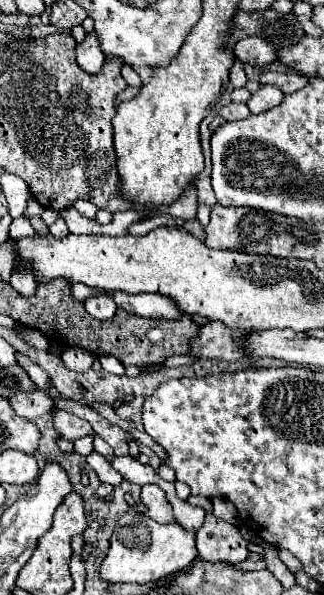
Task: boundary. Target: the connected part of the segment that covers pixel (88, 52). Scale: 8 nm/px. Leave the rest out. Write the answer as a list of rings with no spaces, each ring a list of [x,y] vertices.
[[[89,33],[81,45],[77,45],[77,65],[85,73],[99,73],[105,63],[105,57],[99,49],[99,37]]]

